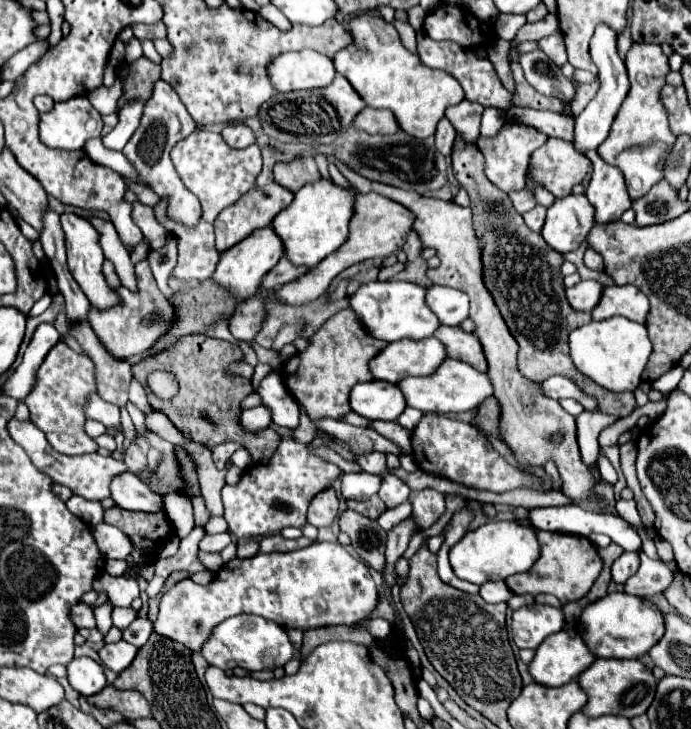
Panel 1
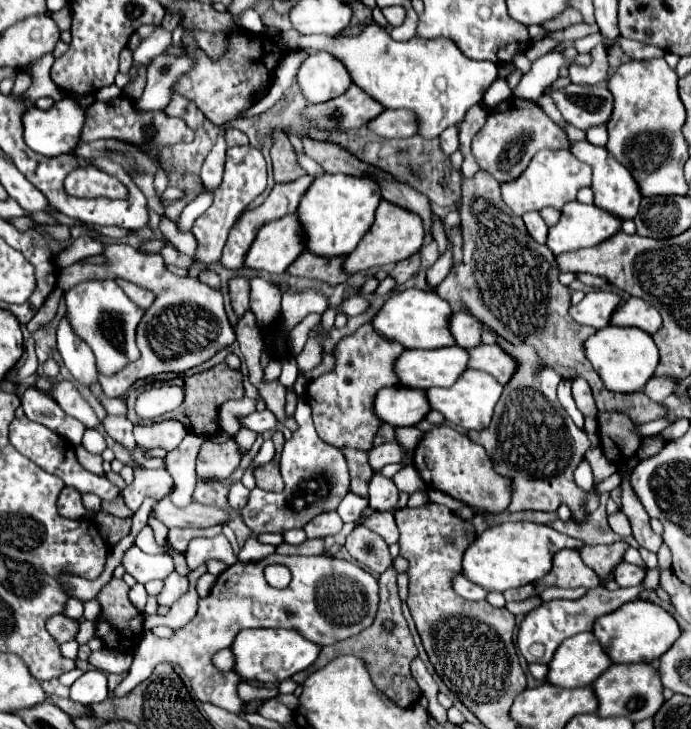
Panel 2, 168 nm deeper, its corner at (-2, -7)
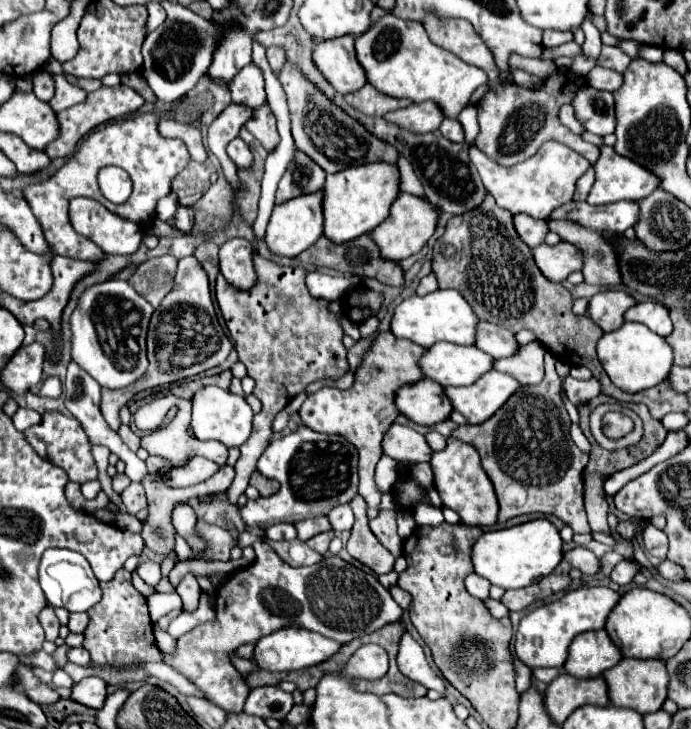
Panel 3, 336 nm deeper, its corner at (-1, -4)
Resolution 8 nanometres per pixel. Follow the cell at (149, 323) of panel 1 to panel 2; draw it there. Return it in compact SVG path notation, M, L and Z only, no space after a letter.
M109 245L103 249L101 257L105 257L103 265L91 265L87 261L73 263L71 267L59 273L59 287L63 291L73 289L77 283L87 279L127 279L139 287L145 287L157 295L155 303L145 311L137 327L137 345L141 349L141 359L133 365L127 365L113 377L99 375L99 385L105 397L121 397L129 391L129 387L139 381L159 373L185 373L221 349L229 347L235 341L235 333L227 321L223 309L223 297L217 289L209 287L207 283L199 281L197 277L179 277L173 275L159 253L149 255L141 253L129 245Z

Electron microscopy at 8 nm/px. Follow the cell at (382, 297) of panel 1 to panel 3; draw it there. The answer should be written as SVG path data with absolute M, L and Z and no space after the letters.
M436 290L426 296L410 296L402 300L394 316L390 320L390 332L396 338L412 340L424 348L436 344L436 342L452 342L452 344L474 344L474 330L476 330L478 318L474 316L470 304L462 298L456 290Z

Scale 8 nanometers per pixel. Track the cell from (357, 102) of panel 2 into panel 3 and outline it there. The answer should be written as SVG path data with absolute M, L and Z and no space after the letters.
M364 84L360 90L346 94L346 102L352 108L364 112L366 116L384 116L386 112L392 112L396 108L404 108L404 106L412 104L408 100L396 100L396 98L386 96L386 94L380 94L370 84Z

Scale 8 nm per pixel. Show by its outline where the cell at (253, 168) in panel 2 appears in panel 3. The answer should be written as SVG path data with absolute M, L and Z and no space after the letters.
M240 138L232 140L232 142L228 144L226 152L228 152L230 160L236 164L238 170L250 170L250 168L252 168L252 164L254 164L254 156L252 156L250 146L248 146L244 140L240 140Z

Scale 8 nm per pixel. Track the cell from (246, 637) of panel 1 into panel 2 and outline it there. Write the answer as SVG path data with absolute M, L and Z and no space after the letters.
M245 629L233 641L233 653L237 657L235 671L243 679L255 679L261 683L281 683L295 673L315 663L321 645L305 639L295 629Z

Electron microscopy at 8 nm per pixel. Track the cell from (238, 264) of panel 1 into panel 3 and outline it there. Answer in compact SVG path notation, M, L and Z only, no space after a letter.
M304 194L300 198L294 198L292 202L284 202L280 206L274 206L274 212L270 216L268 228L266 228L266 246L272 254L294 258L300 252L304 252L308 246L312 246L322 236L322 194Z

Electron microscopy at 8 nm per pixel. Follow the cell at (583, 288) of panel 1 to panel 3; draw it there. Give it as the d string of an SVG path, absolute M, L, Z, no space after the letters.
M604 290L590 298L586 316L604 332L612 332L624 324L624 312L634 304L636 300L622 290Z

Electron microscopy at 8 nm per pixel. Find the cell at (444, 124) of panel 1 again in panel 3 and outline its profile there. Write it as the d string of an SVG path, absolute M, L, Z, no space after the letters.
M444 118L444 122L440 124L440 134L452 142L464 142L464 132L462 132L462 126L458 120L450 120L450 118Z

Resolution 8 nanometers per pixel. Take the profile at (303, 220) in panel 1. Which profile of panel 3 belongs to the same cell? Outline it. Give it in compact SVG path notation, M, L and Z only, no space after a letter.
M386 162L350 166L348 170L328 174L324 188L322 188L324 192L324 198L322 198L324 236L334 244L346 244L374 230L374 226L378 226L388 216L390 204L400 192L398 184L400 184L398 168Z

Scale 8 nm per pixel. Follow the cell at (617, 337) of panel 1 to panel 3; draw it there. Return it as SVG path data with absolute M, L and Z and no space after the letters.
M624 322L618 330L604 334L596 344L596 352L612 384L632 394L666 380L672 366L672 348L666 344L666 340L638 322Z

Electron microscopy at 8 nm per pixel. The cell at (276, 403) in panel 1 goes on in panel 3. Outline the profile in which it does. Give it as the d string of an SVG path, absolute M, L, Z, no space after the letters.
M204 386L192 398L192 426L198 440L220 440L226 446L240 446L252 432L252 408L242 396L218 386Z

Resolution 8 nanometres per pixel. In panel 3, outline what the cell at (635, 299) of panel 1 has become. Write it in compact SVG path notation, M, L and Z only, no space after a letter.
M654 300L634 304L634 306L624 314L624 318L626 318L626 320L632 320L632 322L646 324L652 332L656 332L656 334L660 334L660 336L668 336L668 334L672 332L672 322L670 322L668 310L666 310L664 306L660 306L658 302L654 302Z

